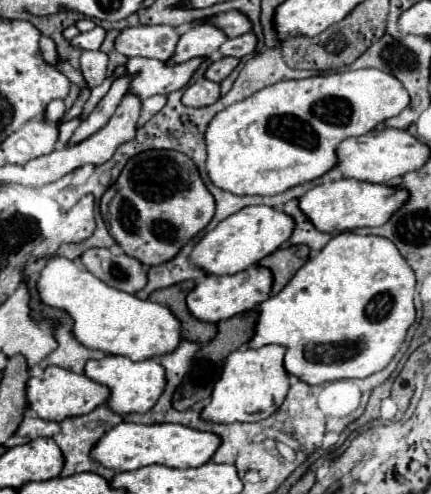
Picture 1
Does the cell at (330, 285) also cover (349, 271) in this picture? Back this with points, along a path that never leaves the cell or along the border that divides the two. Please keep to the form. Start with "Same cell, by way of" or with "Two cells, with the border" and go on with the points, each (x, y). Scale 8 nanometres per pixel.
Same cell, by way of (338, 274)

